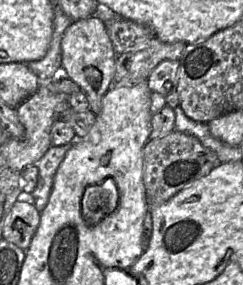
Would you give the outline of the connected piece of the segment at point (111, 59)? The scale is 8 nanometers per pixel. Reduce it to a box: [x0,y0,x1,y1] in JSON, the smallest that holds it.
[61,17,117,115]

